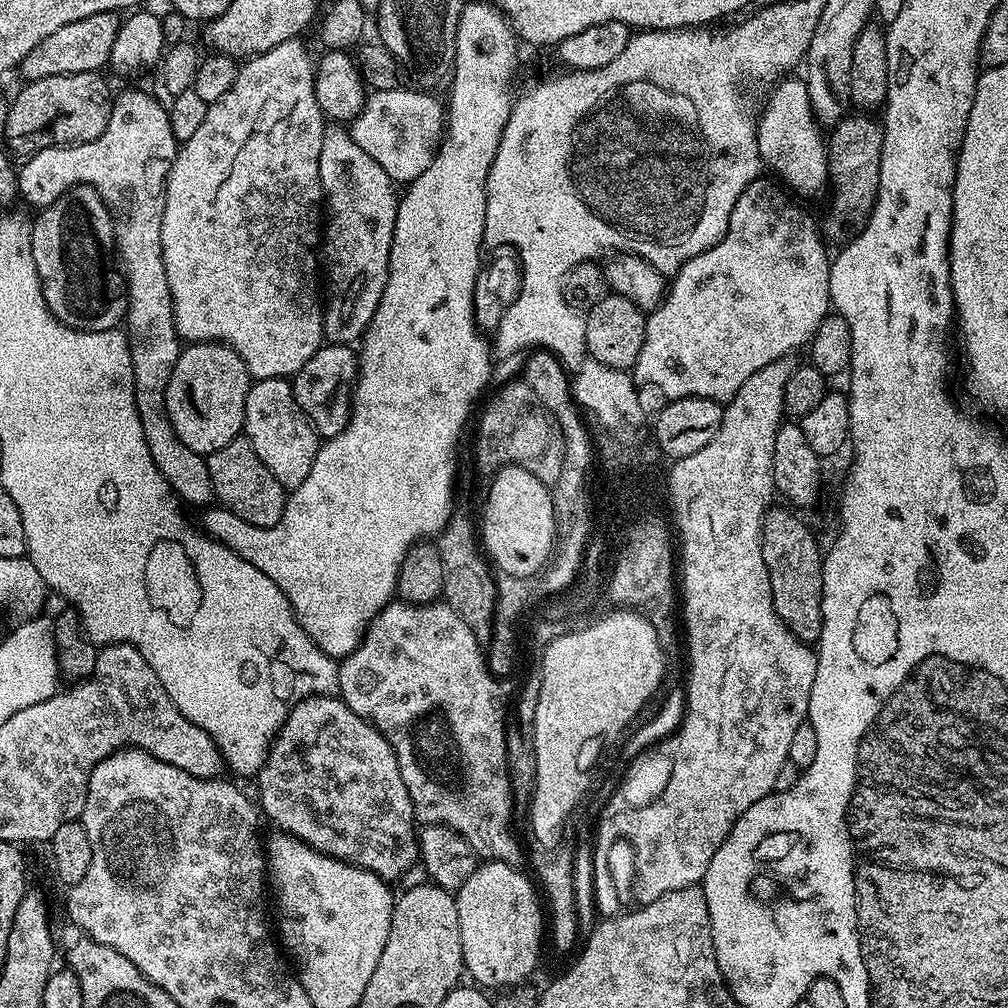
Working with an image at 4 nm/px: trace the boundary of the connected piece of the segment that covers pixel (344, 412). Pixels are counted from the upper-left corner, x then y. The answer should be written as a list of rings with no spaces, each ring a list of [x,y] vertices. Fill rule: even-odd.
[[[328,342],[316,351],[314,358],[310,358],[306,366],[302,366],[302,370],[298,370],[291,377],[294,398],[302,414],[306,414],[306,418],[312,423],[317,437],[327,438],[342,434],[345,424],[348,423],[357,375],[357,353],[349,345]]]

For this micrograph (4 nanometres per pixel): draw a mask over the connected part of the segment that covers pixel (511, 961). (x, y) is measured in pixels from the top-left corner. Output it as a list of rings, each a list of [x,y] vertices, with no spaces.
[[[490,860],[481,863],[466,878],[466,882],[455,893],[458,906],[458,930],[462,934],[462,954],[467,975],[473,976],[481,989],[502,988],[509,990],[523,985],[528,975],[536,968],[540,960],[540,939],[546,936],[546,920],[540,917],[542,904],[536,901],[538,892],[532,884],[519,872],[519,867],[503,864],[501,860]]]

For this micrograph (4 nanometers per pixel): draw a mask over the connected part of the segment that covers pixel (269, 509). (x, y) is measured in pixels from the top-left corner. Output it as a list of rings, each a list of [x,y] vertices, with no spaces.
[[[248,439],[232,440],[222,446],[222,450],[214,450],[206,459],[213,497],[223,507],[259,528],[269,528],[279,522],[284,513],[286,490],[280,485],[278,478],[274,478],[274,474],[266,470],[262,458],[254,454],[254,446],[250,446]]]

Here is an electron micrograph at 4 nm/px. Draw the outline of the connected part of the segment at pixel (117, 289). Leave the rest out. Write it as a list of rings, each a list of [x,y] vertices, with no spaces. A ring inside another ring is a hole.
[[[79,184],[63,192],[53,204],[39,209],[37,216],[40,217],[32,220],[32,253],[48,312],[54,314],[58,322],[83,332],[117,327],[128,315],[128,285],[114,255],[113,209],[100,197],[98,189],[91,184]]]

